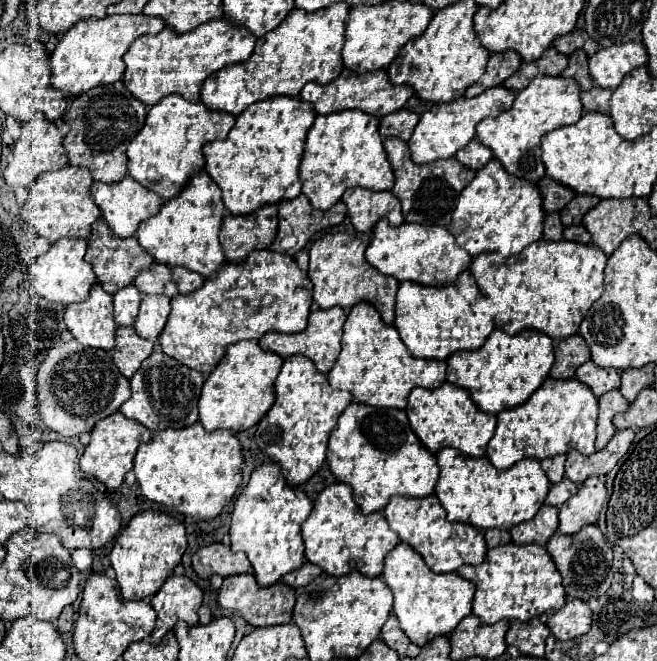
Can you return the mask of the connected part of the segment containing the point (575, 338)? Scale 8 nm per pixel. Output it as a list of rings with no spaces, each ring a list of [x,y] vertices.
[[[572,335],[570,339],[558,341],[554,355],[556,363],[550,371],[552,379],[572,379],[576,369],[586,361],[590,361],[590,351],[580,335]]]

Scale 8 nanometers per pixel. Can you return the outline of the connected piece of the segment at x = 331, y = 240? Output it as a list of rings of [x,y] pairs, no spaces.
[[[328,233],[312,243],[310,247],[310,269],[308,277],[314,285],[312,297],[320,305],[320,309],[330,307],[342,307],[350,309],[360,301],[366,301],[382,313],[382,321],[386,325],[394,323],[394,303],[396,303],[396,291],[400,283],[394,277],[386,277],[378,273],[368,261],[366,261],[366,247],[368,241],[362,235],[348,235],[348,233]]]

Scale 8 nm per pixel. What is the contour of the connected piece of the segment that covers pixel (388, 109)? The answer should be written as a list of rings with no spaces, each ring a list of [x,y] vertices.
[[[342,71],[338,79],[334,79],[328,85],[320,85],[320,83],[306,83],[302,93],[300,93],[300,101],[312,103],[314,111],[318,115],[328,115],[328,113],[338,113],[344,109],[360,109],[368,115],[374,117],[384,117],[390,115],[398,109],[404,107],[404,103],[414,95],[414,91],[410,91],[410,87],[402,85],[402,87],[394,87],[388,79],[386,79],[386,71],[374,71],[374,73],[366,73],[366,75],[354,75],[352,71]]]

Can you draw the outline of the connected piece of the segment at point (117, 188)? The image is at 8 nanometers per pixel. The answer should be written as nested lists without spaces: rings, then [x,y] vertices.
[[[126,175],[120,183],[114,183],[114,185],[96,181],[92,185],[92,195],[96,199],[96,205],[102,211],[102,217],[106,221],[106,225],[112,229],[114,235],[118,235],[122,239],[134,237],[138,225],[142,221],[154,217],[162,207],[162,199],[158,199],[158,195],[154,195],[152,191],[146,191],[146,187],[142,187],[136,179],[130,179],[130,175]]]

